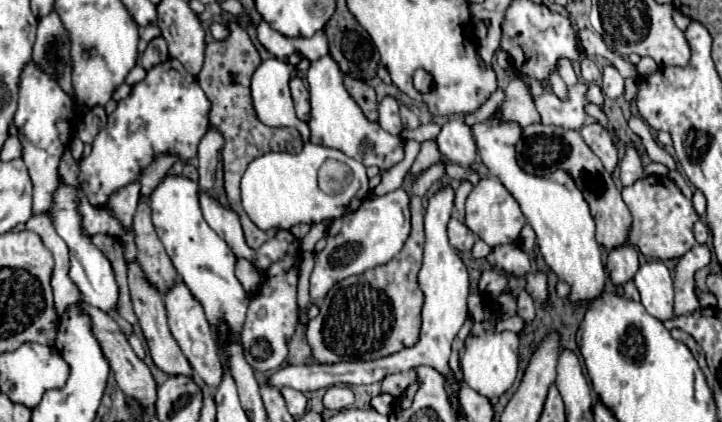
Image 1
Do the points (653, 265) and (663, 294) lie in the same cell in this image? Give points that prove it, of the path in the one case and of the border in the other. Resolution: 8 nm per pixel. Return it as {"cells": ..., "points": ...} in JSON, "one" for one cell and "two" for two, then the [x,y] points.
{"cells":"one","points":[[656,281]]}

